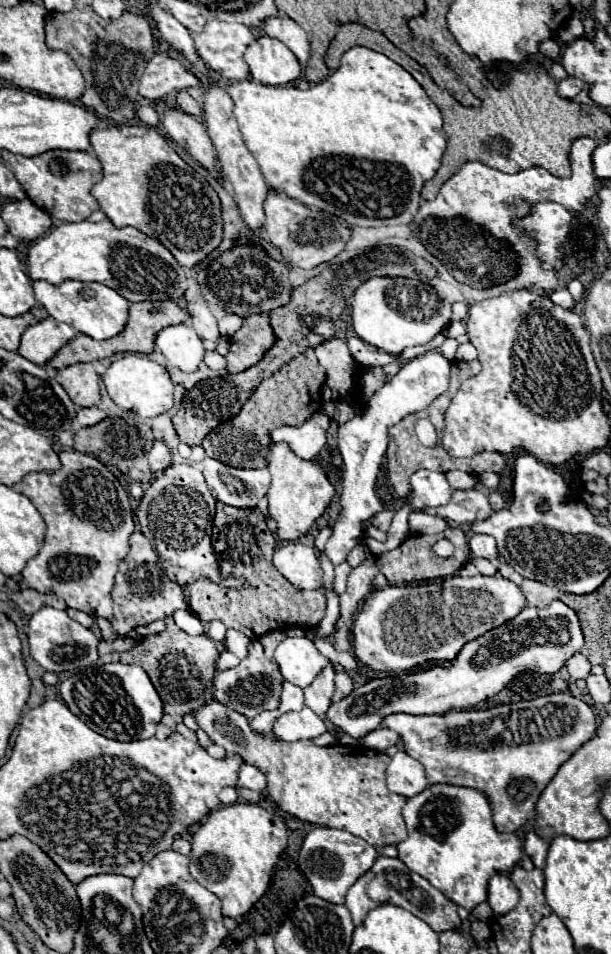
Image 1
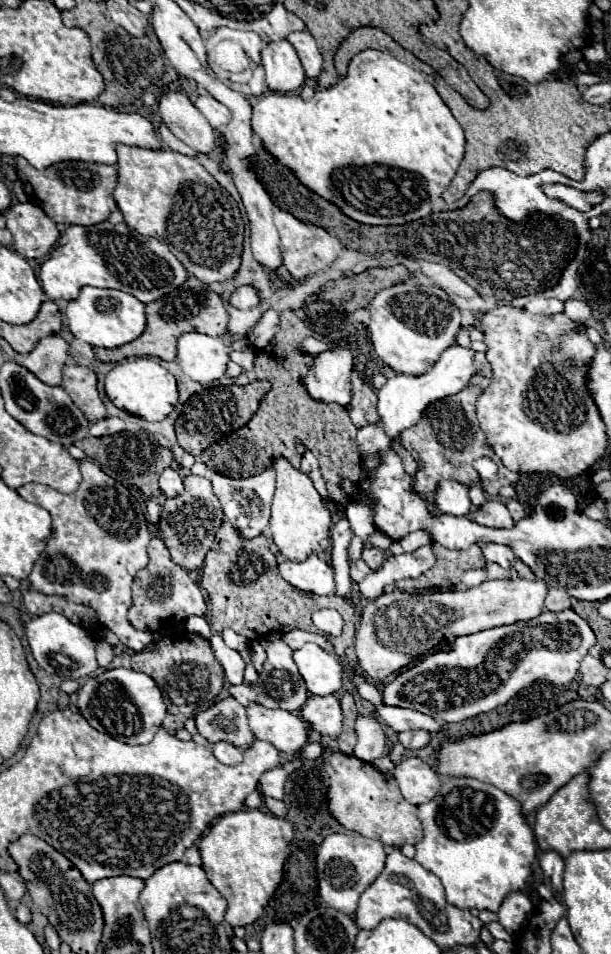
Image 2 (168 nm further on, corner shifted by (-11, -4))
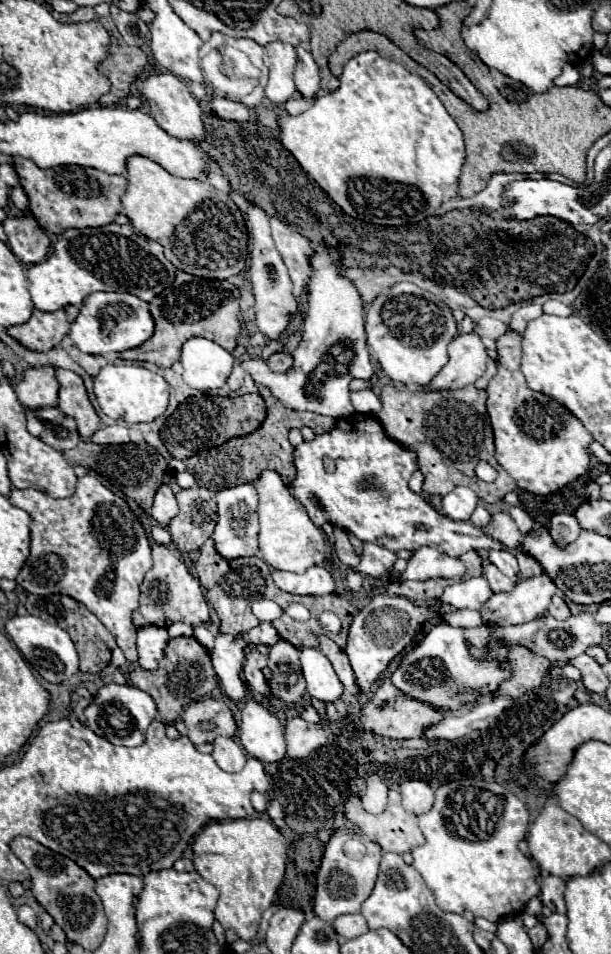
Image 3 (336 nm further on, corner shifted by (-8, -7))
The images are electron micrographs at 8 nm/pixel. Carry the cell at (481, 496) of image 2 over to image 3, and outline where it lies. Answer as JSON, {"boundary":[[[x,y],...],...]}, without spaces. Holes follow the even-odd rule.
{"boundary":[[[478,505],[476,511],[470,517],[470,523],[476,525],[476,527],[480,527],[480,529],[484,529],[486,523],[490,523],[490,511],[484,505]]]}

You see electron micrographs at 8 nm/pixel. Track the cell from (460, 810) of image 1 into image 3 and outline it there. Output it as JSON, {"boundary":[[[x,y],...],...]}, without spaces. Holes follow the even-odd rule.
{"boundary":[[[464,779],[450,781],[436,789],[434,807],[418,817],[420,829],[426,837],[422,847],[412,849],[414,869],[422,875],[426,887],[434,893],[434,899],[442,911],[458,913],[472,911],[474,917],[484,917],[498,923],[504,917],[518,915],[526,909],[528,901],[540,893],[540,885],[532,867],[532,859],[518,849],[518,843],[528,831],[530,813],[526,805],[506,787],[496,781],[484,779]]]}

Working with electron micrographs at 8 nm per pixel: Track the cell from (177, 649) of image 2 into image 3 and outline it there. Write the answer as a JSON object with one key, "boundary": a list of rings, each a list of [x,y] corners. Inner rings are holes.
{"boundary":[[[194,637],[170,639],[168,647],[166,647],[166,657],[160,663],[160,667],[156,671],[152,671],[152,673],[138,667],[130,675],[130,681],[132,681],[132,685],[146,691],[154,699],[154,703],[158,707],[158,715],[160,715],[160,719],[164,723],[172,723],[176,719],[176,715],[182,711],[184,703],[202,699],[204,695],[208,695],[218,685],[218,677],[214,673],[210,653]],[[190,693],[196,695],[196,697],[188,697]]]}

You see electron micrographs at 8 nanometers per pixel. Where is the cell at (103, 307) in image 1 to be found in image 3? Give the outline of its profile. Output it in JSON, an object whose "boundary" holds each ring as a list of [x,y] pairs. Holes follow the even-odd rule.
{"boundary":[[[92,293],[84,299],[76,321],[70,327],[72,343],[88,355],[110,355],[140,347],[154,333],[154,319],[148,303],[130,293]]]}

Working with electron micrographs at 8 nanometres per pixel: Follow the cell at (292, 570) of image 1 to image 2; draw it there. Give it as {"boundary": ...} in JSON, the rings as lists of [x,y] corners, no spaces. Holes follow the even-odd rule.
{"boundary":[[[317,554],[309,556],[303,562],[291,562],[283,560],[279,564],[281,576],[293,584],[295,588],[311,594],[335,594],[335,582],[333,582],[333,568],[319,558]]]}

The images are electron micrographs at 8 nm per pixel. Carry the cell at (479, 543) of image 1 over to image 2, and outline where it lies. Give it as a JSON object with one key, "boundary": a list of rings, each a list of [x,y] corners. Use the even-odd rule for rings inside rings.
{"boundary":[[[483,544],[483,556],[487,562],[497,562],[503,568],[511,568],[515,562],[515,554],[509,546],[503,544]]]}

